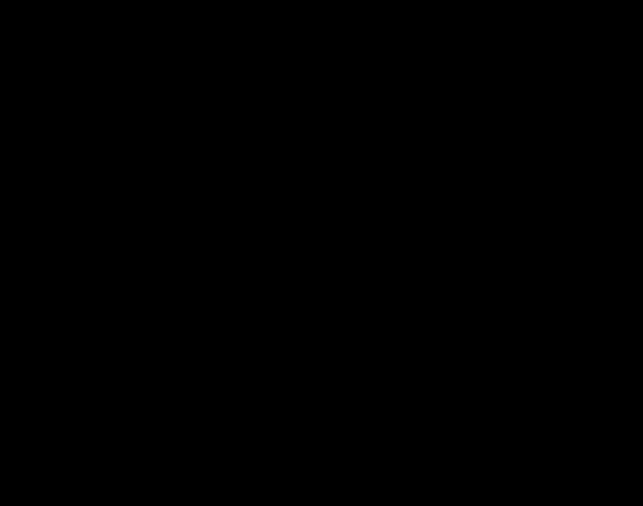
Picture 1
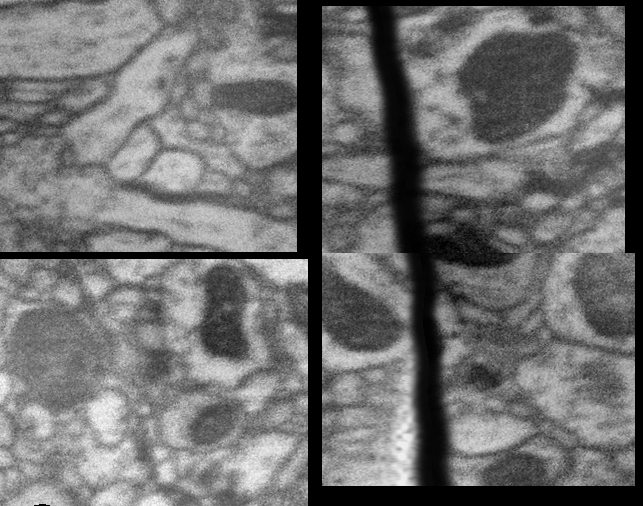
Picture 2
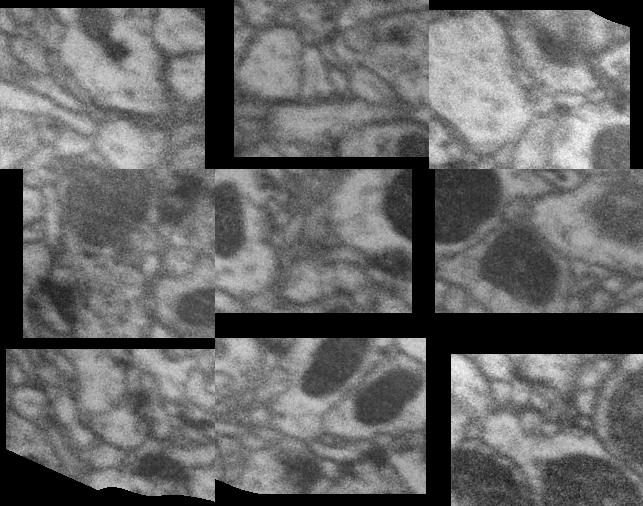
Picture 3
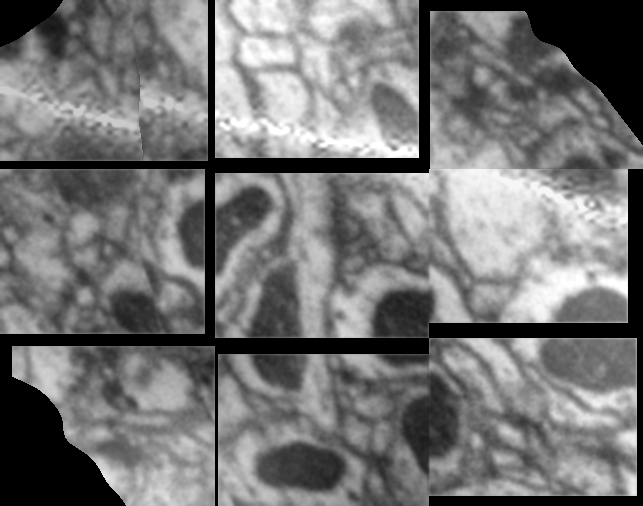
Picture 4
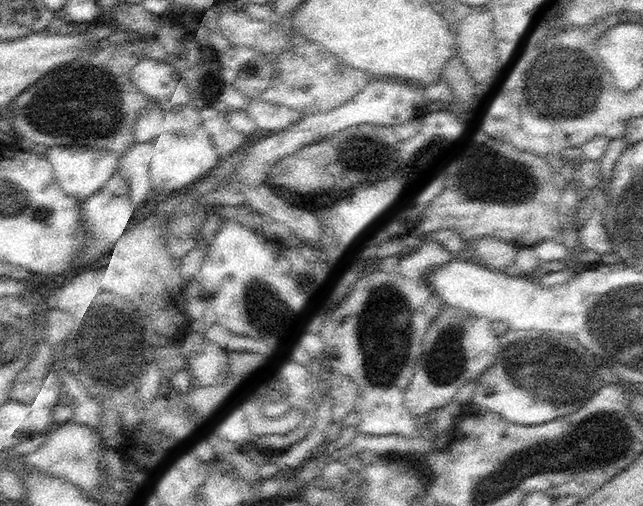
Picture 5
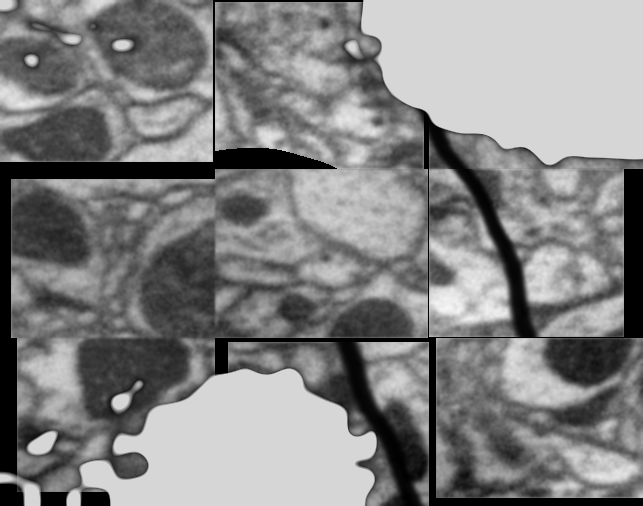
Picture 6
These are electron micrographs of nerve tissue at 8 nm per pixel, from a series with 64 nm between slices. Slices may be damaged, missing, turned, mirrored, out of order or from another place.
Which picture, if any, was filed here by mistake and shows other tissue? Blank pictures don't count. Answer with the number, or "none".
none

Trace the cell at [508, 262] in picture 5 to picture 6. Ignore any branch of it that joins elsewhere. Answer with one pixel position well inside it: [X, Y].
[20, 296]

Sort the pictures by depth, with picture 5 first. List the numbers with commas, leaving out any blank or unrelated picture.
5, 3, 6, 4, 2

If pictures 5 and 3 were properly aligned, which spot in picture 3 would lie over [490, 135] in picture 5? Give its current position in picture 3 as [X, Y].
[539, 225]

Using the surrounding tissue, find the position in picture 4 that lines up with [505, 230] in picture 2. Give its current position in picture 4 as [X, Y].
[480, 429]

